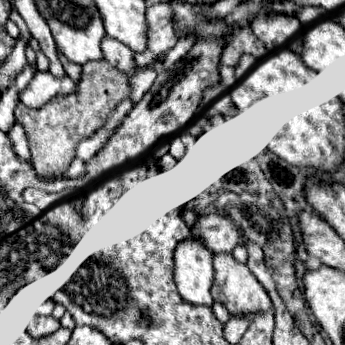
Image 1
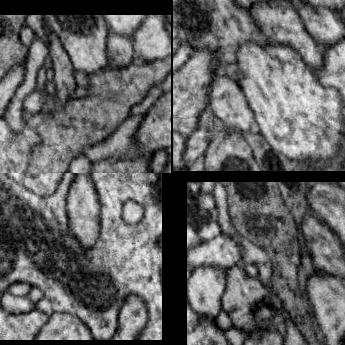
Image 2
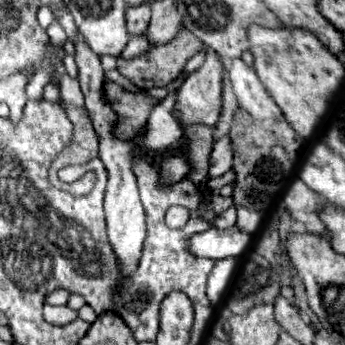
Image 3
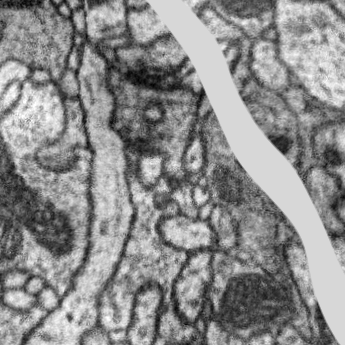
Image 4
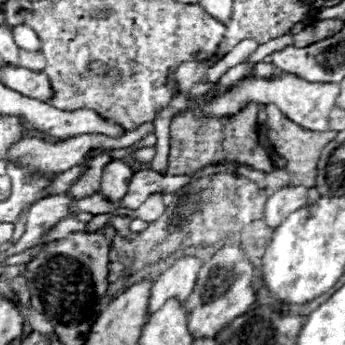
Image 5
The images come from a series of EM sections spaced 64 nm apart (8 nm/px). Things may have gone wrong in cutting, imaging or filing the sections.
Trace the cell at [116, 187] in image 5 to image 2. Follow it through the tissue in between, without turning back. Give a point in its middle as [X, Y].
[222, 252]

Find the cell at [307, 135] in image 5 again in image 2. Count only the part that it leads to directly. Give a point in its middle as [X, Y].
[88, 122]

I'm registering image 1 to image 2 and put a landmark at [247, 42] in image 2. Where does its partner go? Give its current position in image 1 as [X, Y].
[237, 43]

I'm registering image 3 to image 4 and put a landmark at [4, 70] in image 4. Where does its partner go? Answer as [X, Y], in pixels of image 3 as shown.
[4, 91]

